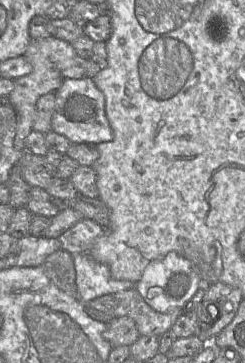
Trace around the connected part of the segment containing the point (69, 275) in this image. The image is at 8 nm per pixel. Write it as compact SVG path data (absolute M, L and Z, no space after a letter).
M59 249L50 254L43 264L46 276L60 290L80 300L75 282L75 267L73 255Z

